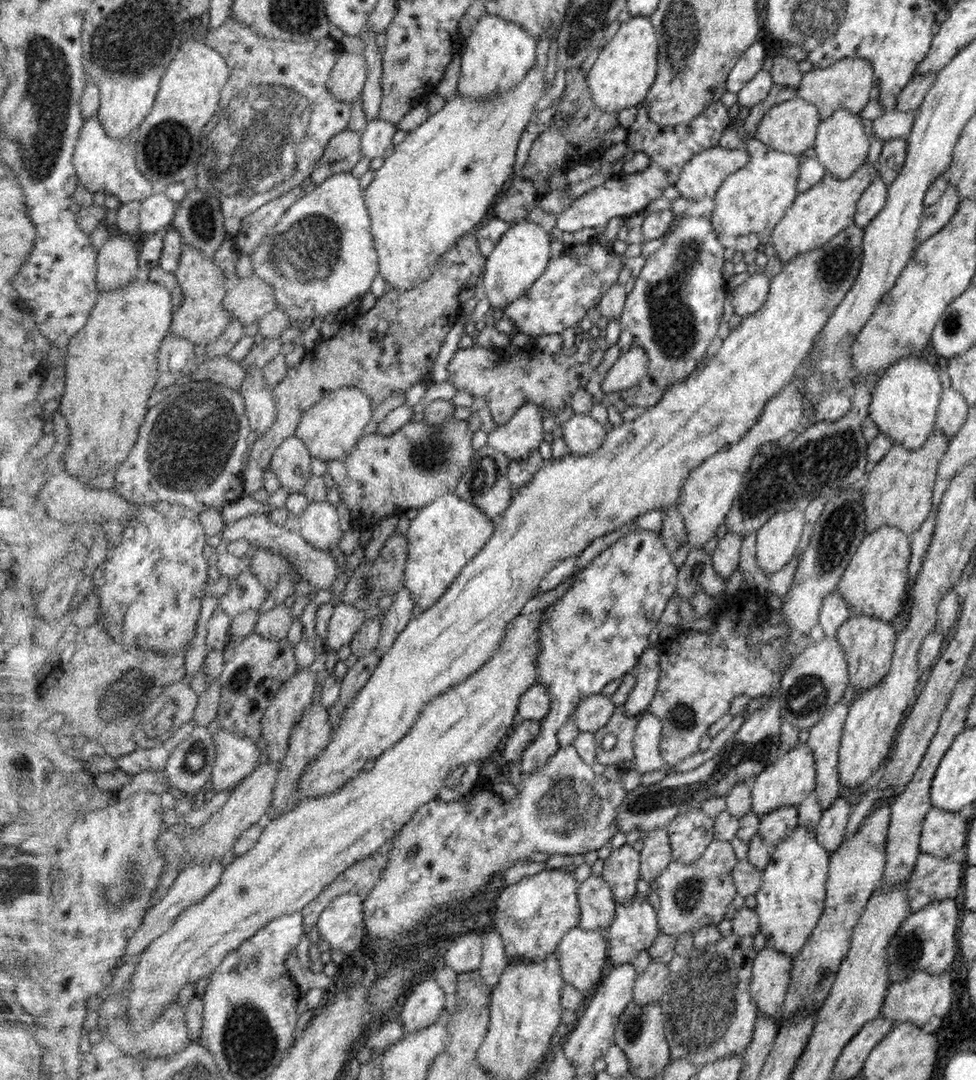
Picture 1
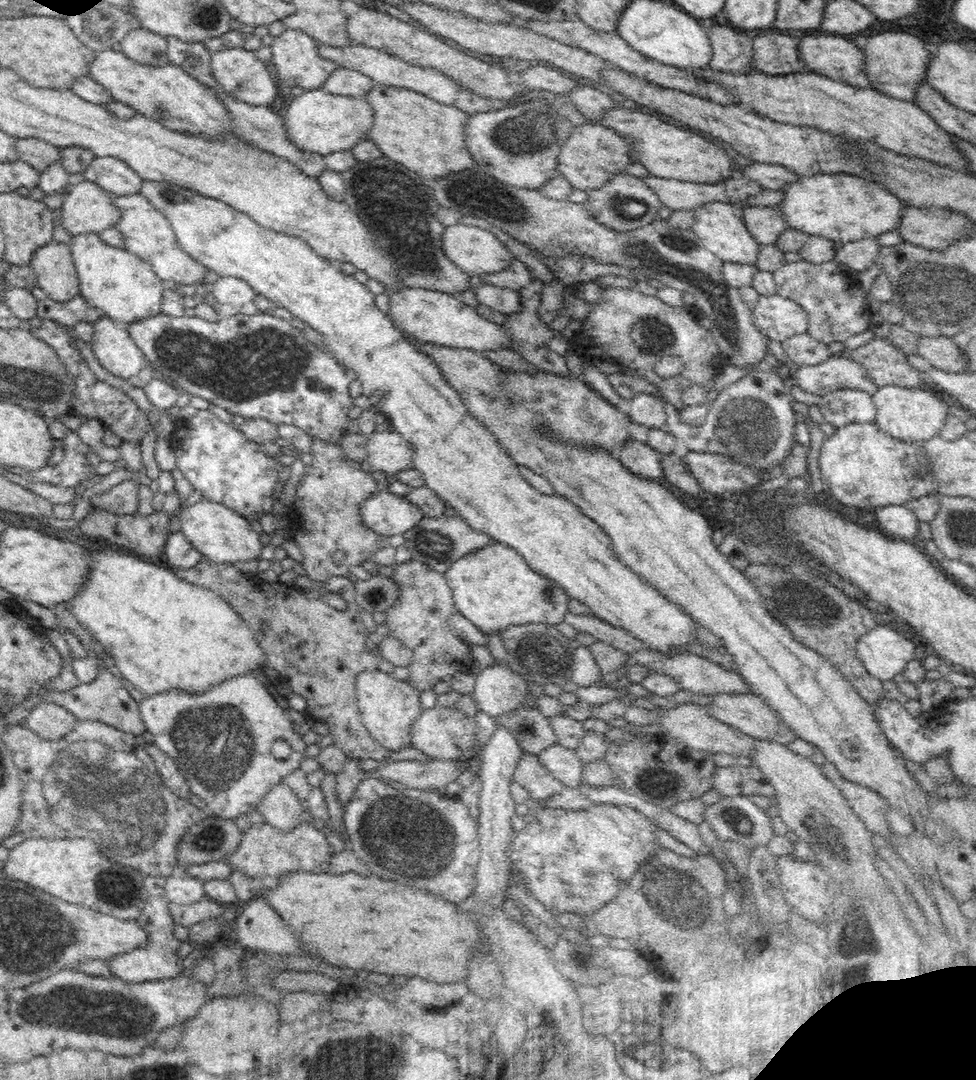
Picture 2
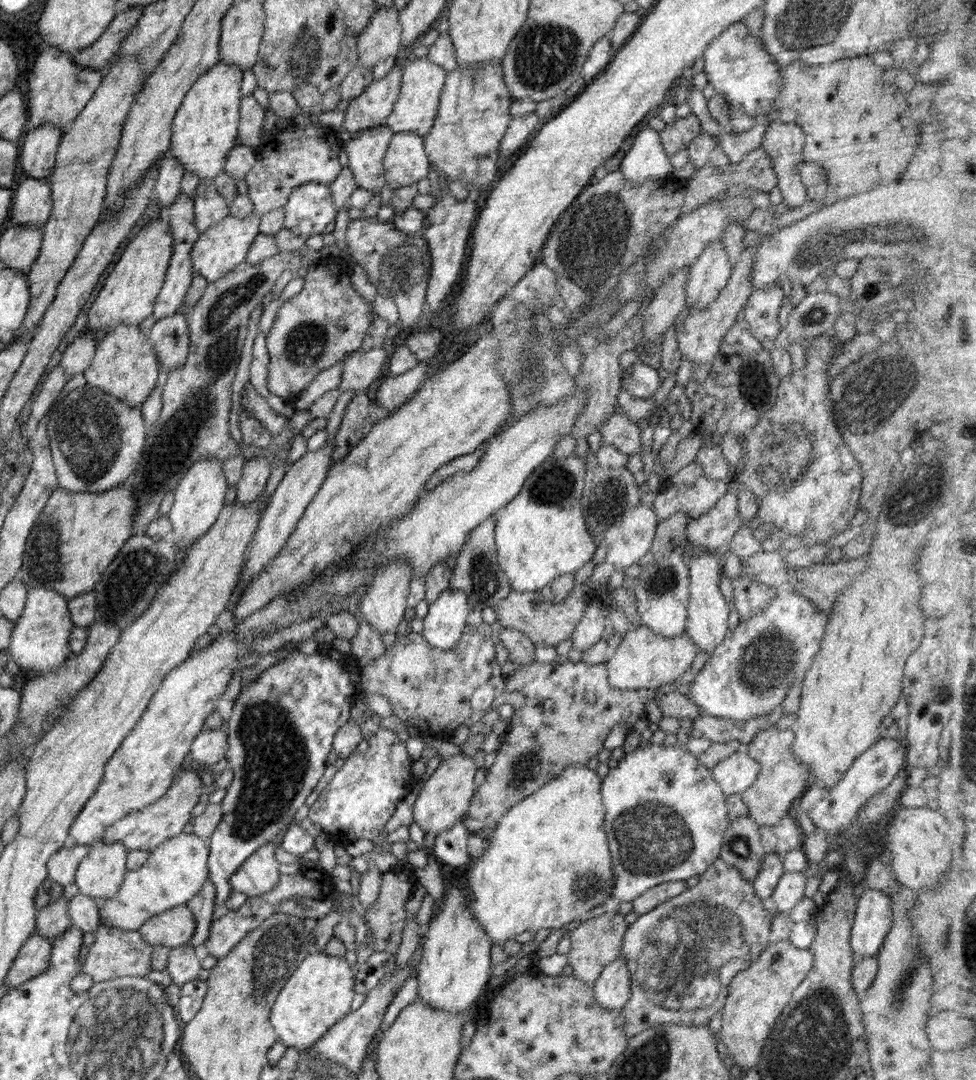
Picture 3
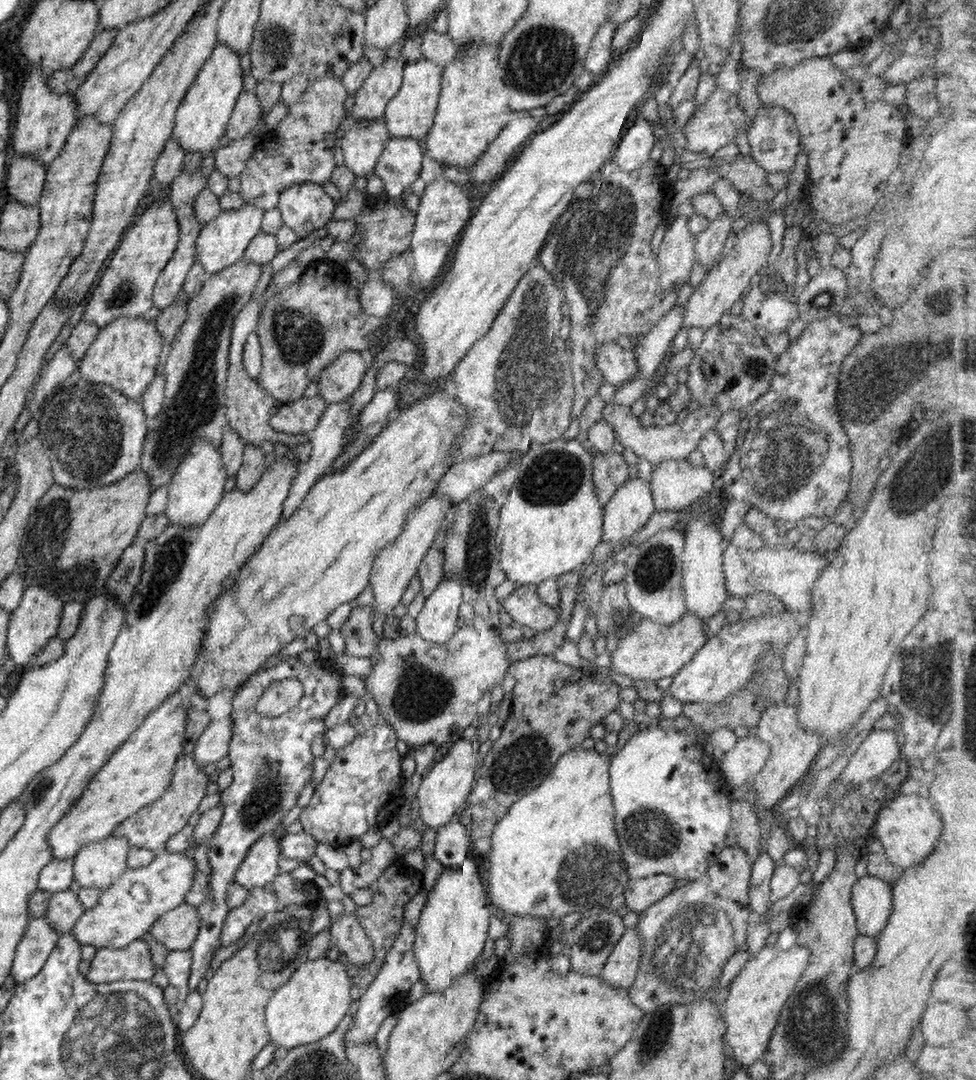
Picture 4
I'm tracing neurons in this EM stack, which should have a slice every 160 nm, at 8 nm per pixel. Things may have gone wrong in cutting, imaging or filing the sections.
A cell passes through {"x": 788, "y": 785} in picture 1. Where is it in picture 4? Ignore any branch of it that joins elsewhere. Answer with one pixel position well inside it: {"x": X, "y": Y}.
{"x": 221, "y": 243}

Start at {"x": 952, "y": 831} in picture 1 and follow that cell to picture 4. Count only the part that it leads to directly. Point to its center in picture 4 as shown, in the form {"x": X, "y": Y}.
{"x": 2, "y": 270}

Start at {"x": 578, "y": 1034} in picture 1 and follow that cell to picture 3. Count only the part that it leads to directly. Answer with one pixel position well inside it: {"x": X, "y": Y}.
{"x": 420, "y": 16}

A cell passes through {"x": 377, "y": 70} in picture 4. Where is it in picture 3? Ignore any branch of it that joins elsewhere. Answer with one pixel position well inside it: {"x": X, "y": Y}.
{"x": 373, "y": 108}

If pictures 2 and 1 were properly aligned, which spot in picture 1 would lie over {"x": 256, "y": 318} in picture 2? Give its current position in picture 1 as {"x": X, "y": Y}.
{"x": 725, "y": 324}

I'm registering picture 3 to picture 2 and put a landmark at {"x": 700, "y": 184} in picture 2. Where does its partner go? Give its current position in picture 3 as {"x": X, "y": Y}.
{"x": 165, "y": 281}

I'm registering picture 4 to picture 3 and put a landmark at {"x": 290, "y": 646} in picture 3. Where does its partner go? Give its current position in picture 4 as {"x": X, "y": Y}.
{"x": 289, "y": 653}

